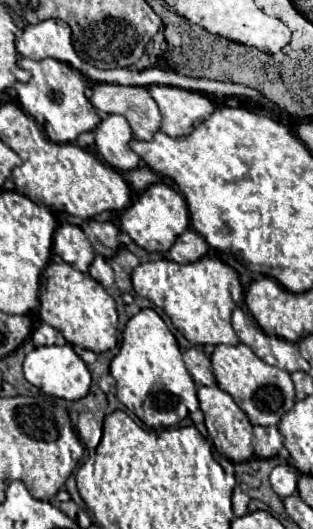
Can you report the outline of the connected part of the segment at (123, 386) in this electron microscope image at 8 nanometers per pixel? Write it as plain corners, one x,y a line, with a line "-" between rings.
142,309
134,315
122,333
120,353
110,363
110,373
116,379
118,399
154,431
178,425
192,409
196,409
196,385
186,371
180,347
154,309

